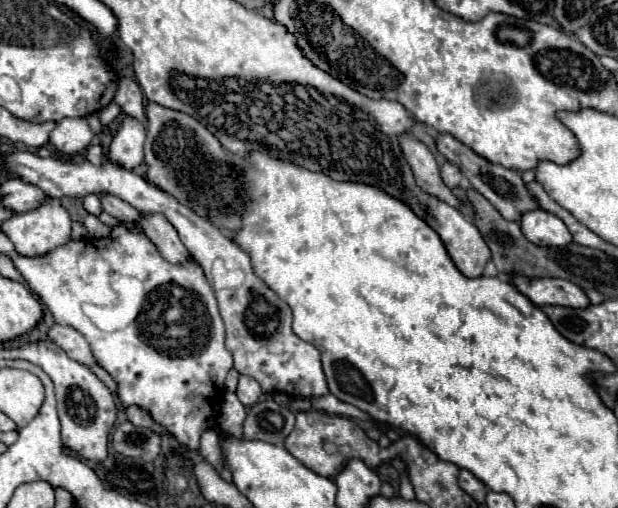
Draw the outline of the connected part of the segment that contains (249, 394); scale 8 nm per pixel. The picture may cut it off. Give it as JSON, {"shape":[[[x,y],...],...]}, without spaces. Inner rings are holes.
{"shape":[[[239,376],[237,398],[243,406],[253,406],[261,398],[261,386],[251,376]]]}

